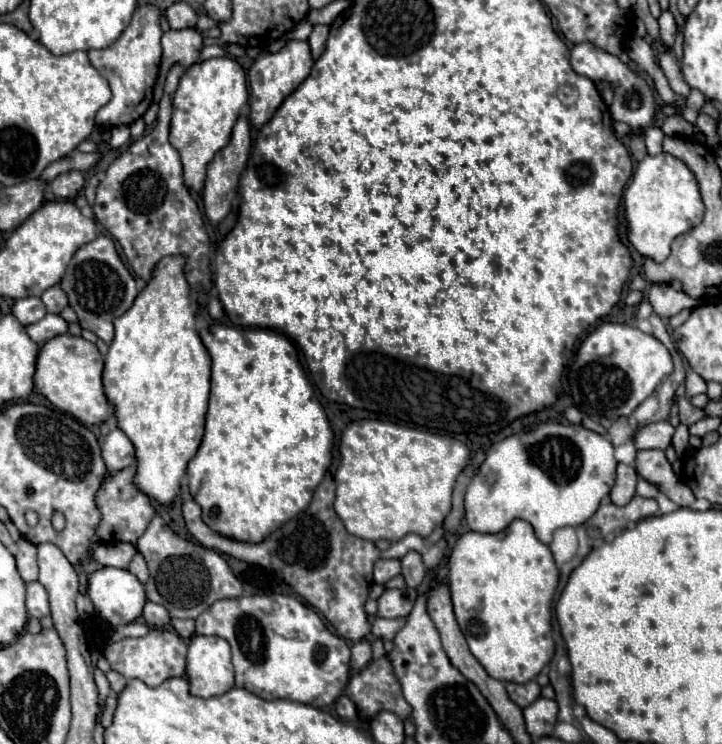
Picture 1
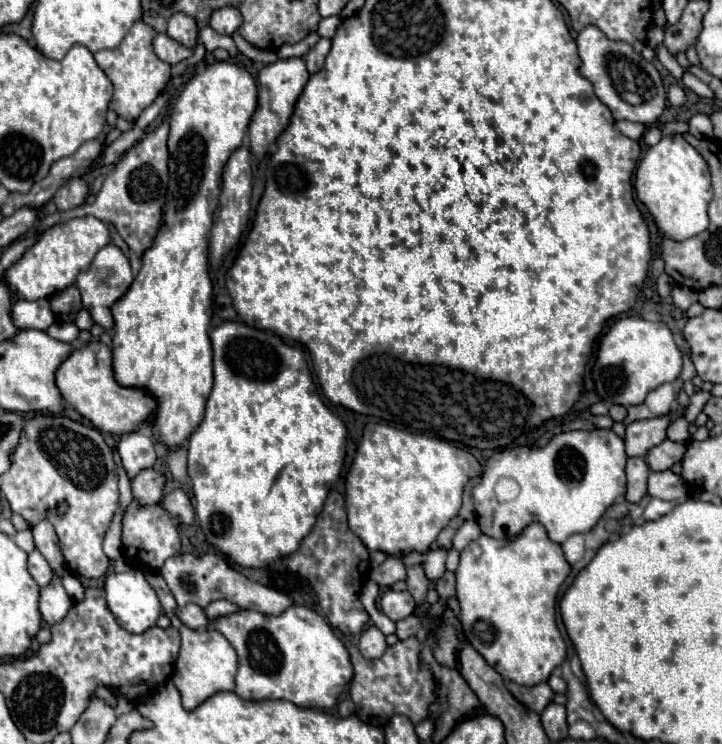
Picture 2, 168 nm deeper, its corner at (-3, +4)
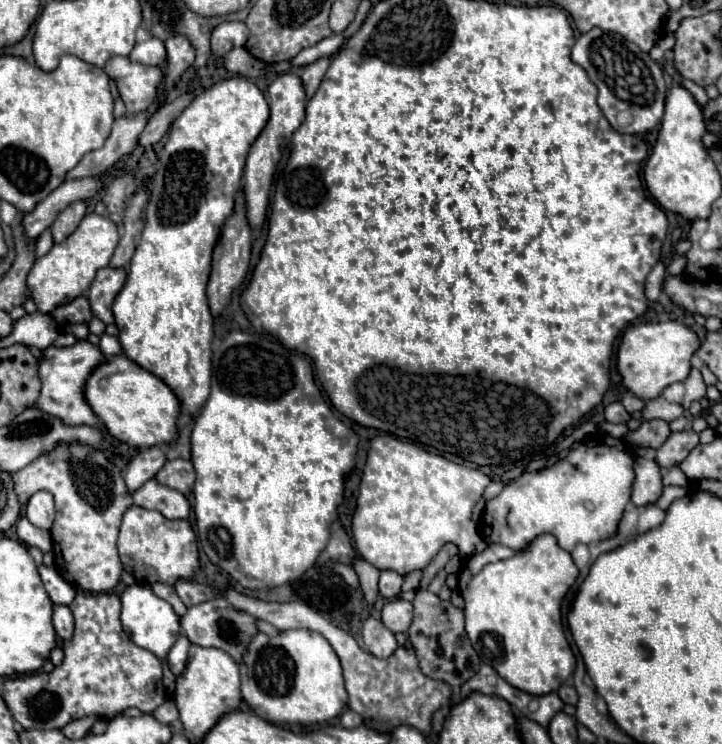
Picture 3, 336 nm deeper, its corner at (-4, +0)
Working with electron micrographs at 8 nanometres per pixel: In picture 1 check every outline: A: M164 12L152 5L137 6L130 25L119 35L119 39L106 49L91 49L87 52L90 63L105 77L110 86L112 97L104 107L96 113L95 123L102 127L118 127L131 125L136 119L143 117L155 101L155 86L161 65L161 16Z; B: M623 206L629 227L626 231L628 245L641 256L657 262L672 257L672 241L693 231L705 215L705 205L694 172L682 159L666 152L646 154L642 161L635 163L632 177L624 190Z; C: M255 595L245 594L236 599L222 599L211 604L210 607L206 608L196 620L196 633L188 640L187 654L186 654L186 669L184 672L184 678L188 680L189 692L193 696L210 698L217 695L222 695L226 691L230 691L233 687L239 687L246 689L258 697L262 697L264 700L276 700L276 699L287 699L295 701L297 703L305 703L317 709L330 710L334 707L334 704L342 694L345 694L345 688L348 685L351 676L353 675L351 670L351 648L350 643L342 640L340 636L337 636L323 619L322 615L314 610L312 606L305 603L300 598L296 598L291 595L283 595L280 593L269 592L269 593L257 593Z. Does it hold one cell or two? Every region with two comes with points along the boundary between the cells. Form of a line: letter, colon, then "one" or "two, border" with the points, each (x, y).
A: one
B: one
C: two, border (195, 635), (221, 636), (227, 642), (230, 647), (235, 686)

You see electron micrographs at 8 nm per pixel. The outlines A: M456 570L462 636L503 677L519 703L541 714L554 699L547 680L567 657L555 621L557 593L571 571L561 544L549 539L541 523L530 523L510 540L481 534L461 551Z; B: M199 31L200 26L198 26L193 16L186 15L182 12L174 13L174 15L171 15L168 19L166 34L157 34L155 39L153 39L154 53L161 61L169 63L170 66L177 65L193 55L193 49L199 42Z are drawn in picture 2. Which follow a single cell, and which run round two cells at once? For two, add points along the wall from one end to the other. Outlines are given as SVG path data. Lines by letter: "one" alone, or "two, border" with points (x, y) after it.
A: two, border (505, 681), (508, 679), (526, 686), (542, 681), (546, 682)
B: two, border (165, 34), (179, 42), (193, 48)

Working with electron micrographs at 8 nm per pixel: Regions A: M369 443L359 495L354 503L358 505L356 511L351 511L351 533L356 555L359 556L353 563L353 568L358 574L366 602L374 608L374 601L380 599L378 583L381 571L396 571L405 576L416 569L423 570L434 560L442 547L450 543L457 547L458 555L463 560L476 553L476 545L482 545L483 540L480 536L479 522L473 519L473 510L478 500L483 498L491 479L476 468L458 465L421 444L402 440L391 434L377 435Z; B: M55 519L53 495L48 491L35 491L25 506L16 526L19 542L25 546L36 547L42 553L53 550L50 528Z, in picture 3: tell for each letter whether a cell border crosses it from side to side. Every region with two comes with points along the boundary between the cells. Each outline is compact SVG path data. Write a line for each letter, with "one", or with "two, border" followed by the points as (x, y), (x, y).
A: two, border (359, 557), (367, 560), (380, 572)
B: two, border (22, 515), (36, 526), (48, 531)

